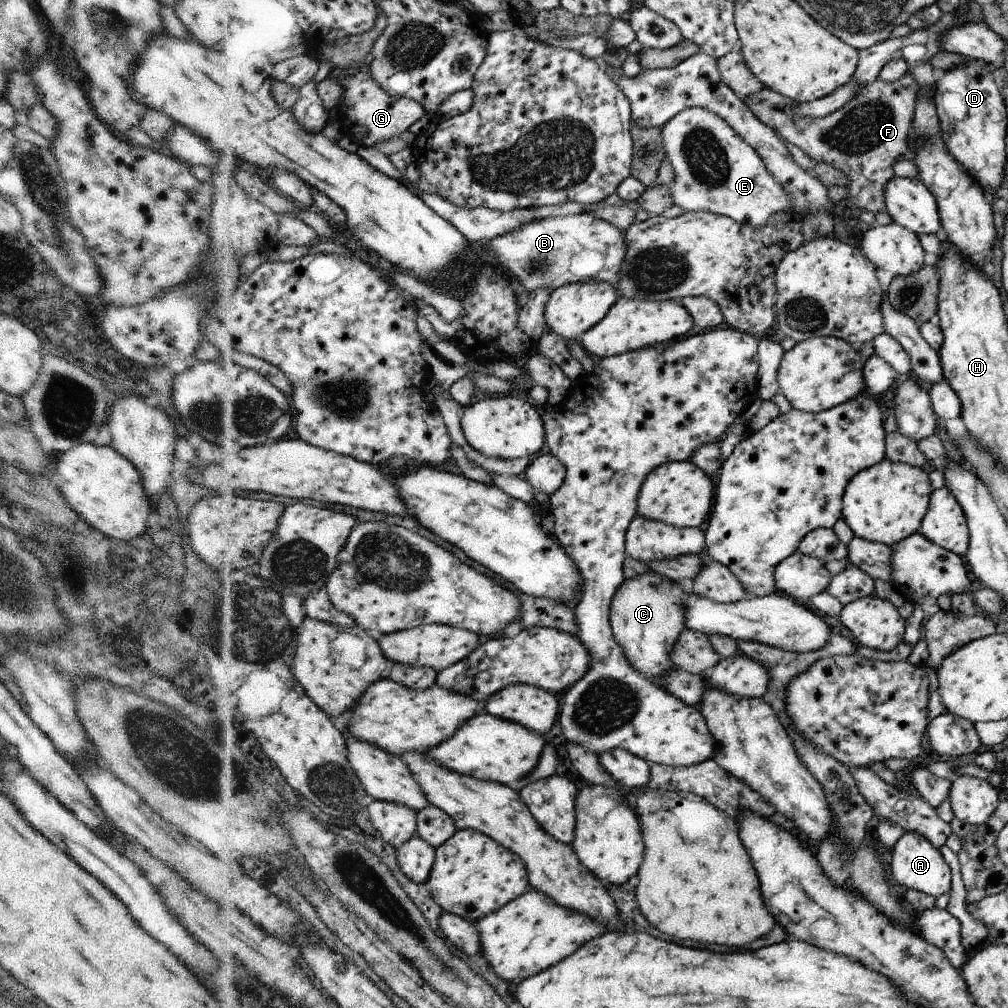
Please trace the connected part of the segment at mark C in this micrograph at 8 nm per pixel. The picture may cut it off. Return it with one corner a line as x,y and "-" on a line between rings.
654,571
637,574
634,578
625,578
613,596
613,636
633,667
657,684
661,684
661,678
674,668
671,652
686,627
687,596
679,582
670,581

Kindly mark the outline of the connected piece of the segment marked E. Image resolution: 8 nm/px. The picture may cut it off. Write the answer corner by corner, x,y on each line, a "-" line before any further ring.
691,107
676,114
662,128
662,144
676,174
669,187
673,205
681,207
684,213
712,212
760,228
778,212
792,212
793,201
786,188
766,170
757,150
709,109

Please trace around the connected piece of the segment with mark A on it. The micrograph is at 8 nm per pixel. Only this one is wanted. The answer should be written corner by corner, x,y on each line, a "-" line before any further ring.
904,832
904,836
896,842
893,847
892,862
890,867
892,875
896,882
905,886
907,890
918,890
924,892
934,898
938,898
940,894
950,893
950,868
944,862
942,854
936,850
933,844
930,844
926,837
916,834
916,832

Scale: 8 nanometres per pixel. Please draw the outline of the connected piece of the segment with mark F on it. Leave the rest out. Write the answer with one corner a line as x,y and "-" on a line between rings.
906,74
896,82
876,80
856,94
840,110
824,118
810,118
796,114
794,100
764,87
752,96
752,114
763,124
772,128
782,140
798,146
814,162
824,162
848,176
845,205
856,206
862,211
886,211
886,182
893,178
893,165
909,156
908,143
913,139
913,110
918,93
918,82

